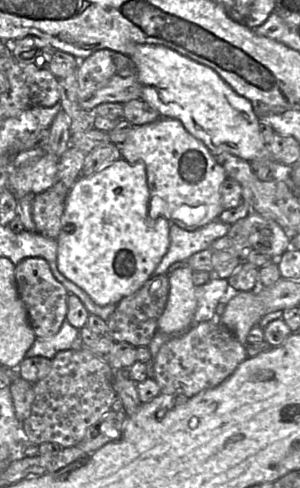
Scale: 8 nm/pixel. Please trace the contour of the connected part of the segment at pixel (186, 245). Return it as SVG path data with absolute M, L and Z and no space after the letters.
M218 218L196 230L185 230L170 223L169 248L153 271L152 276L168 274L168 269L173 263L186 261L191 255L208 249L213 241L228 233L230 226Z

